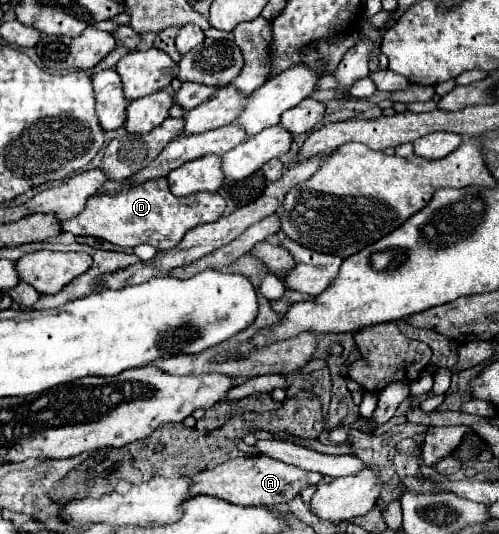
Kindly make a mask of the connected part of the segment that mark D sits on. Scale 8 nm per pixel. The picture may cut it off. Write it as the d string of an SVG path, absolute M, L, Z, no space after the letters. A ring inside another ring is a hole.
M167 178L145 180L141 184L127 184L117 194L95 194L85 206L85 212L63 222L63 232L73 236L93 236L107 240L115 246L135 248L139 244L151 244L157 250L175 248L187 230L197 224L215 222L223 216L225 200L217 192L199 192L191 196L173 196Z

